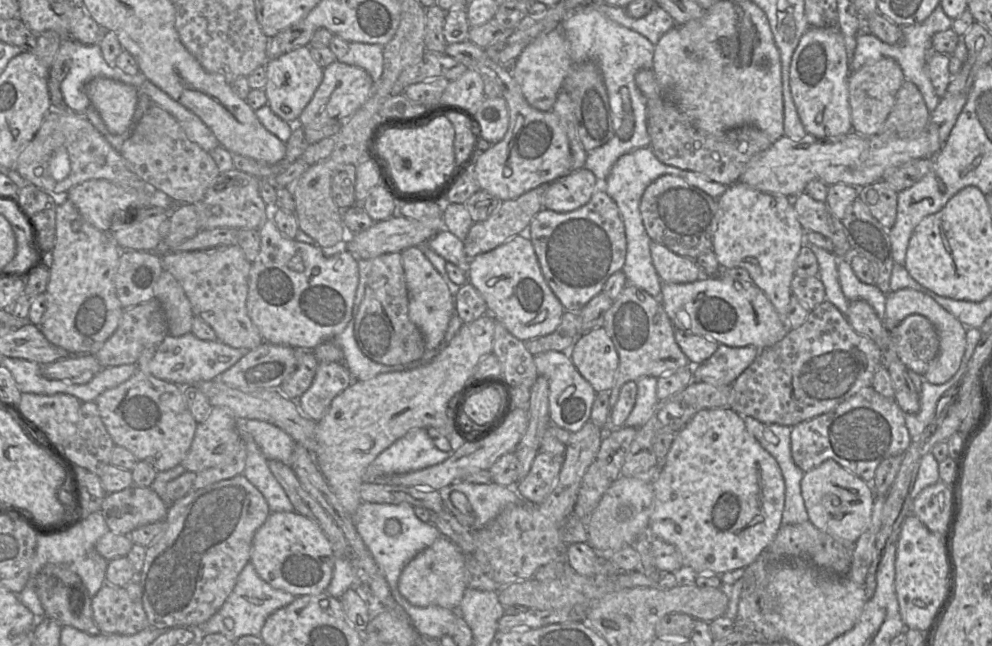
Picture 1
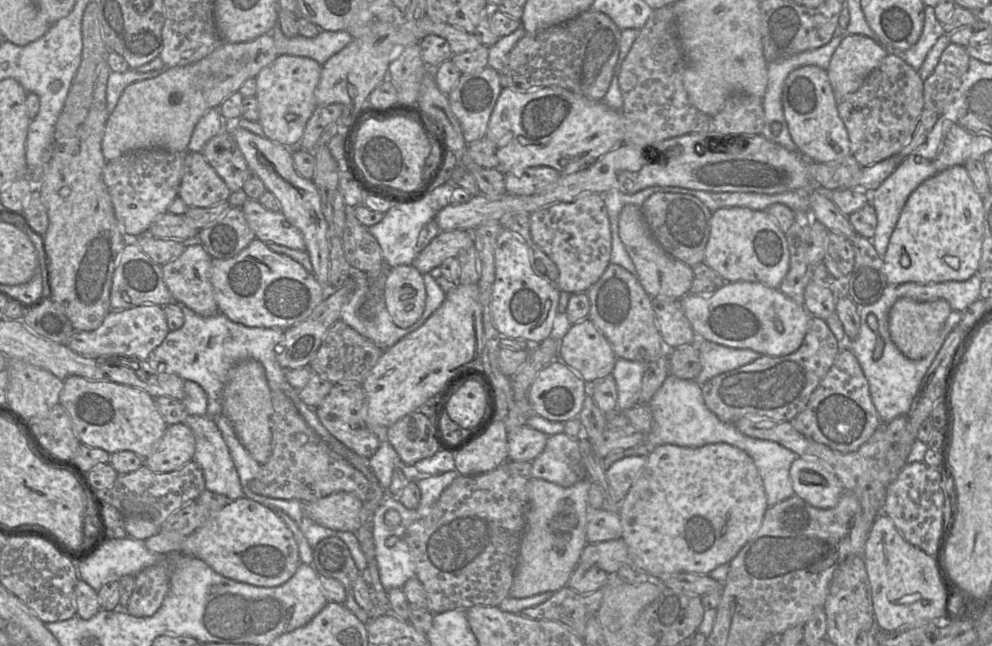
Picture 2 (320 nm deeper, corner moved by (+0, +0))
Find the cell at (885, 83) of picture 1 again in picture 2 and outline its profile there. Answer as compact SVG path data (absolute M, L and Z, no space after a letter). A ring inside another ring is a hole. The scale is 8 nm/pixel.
M865 35L846 37L835 50L827 74L837 99L856 92L888 54L887 49Z

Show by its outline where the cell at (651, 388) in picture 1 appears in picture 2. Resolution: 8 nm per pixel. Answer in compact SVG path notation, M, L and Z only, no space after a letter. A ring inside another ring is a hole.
M616 357L612 375L617 388L617 407L627 410L639 403L642 378L647 364Z

